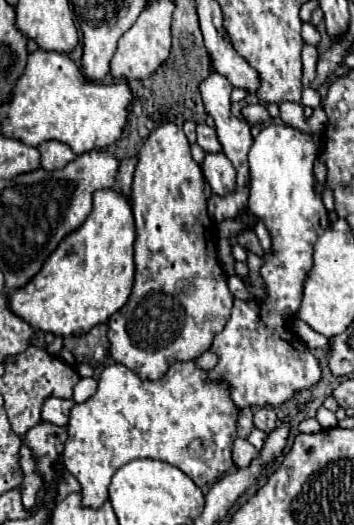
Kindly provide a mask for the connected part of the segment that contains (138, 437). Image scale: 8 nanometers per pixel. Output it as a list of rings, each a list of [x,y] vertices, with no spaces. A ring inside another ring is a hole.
[[[177,361],[169,367],[169,371],[157,379],[147,381],[133,373],[129,367],[121,363],[107,365],[99,377],[97,393],[91,395],[85,403],[77,403],[71,407],[69,423],[67,423],[67,441],[63,451],[65,469],[79,481],[81,485],[81,505],[85,507],[101,507],[107,501],[107,487],[113,473],[133,461],[133,459],[159,459],[171,463],[173,467],[181,469],[185,475],[197,483],[197,487],[205,487],[217,481],[225,471],[233,467],[231,461],[231,445],[237,437],[235,421],[239,409],[235,407],[229,395],[229,383],[217,381],[209,383],[207,371],[199,369],[195,361]]]

